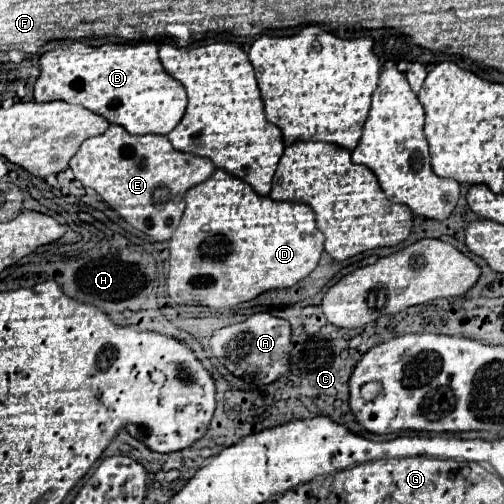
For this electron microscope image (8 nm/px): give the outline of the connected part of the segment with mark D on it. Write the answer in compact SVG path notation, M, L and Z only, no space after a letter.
M217 168L211 178L207 178L205 182L189 188L189 192L185 192L185 204L187 206L185 206L185 212L181 216L181 222L179 222L177 230L173 232L173 236L169 240L169 252L171 252L171 256L169 256L169 278L167 278L167 288L169 290L167 290L167 294L169 294L169 298L175 304L203 304L203 306L209 306L209 308L215 308L215 310L223 312L223 308L233 308L239 302L253 300L255 296L259 296L265 290L289 288L293 284L297 284L299 280L303 280L307 274L311 274L315 270L315 266L317 266L317 262L321 258L321 252L323 252L323 234L315 226L313 210L307 204L289 202L289 200L277 202L277 200L271 200L269 196L259 196L247 182L231 176L227 170Z

